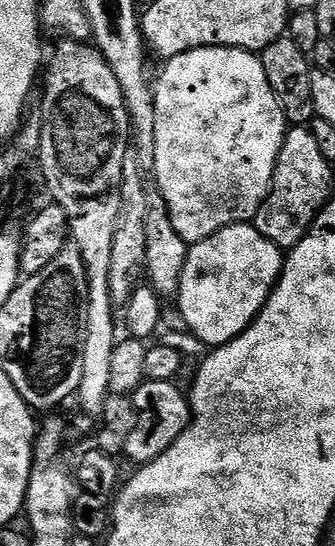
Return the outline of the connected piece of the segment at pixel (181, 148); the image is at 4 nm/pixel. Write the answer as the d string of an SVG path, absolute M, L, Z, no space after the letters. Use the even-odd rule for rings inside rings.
M210 46L185 52L181 56L166 59L159 79L154 79L155 111L157 112L157 140L155 141L155 173L154 182L159 185L161 196L165 196L165 204L169 208L169 220L173 220L173 228L177 228L177 236L187 242L188 247L196 246L201 240L213 236L213 232L221 232L221 228L229 228L242 222L254 223L261 204L271 191L273 172L277 164L277 156L281 152L281 144L285 140L289 123L285 112L281 112L281 104L277 104L277 96L273 96L273 88L269 88L269 80L265 76L263 59L258 53L250 50L238 50L228 46Z

